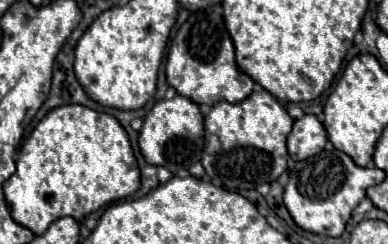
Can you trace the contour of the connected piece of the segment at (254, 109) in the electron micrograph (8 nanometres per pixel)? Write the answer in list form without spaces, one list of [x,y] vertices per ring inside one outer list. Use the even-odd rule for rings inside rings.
[[[265,90],[253,92],[239,104],[219,102],[205,116],[205,130],[215,134],[221,142],[221,152],[203,156],[201,164],[215,186],[231,192],[253,190],[259,184],[275,182],[287,168],[287,146],[285,138],[291,132],[293,120],[285,108]]]

